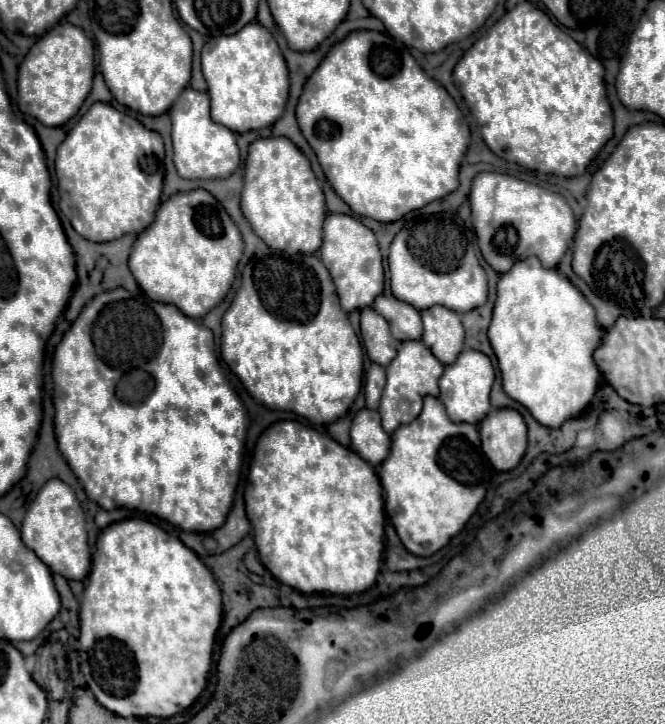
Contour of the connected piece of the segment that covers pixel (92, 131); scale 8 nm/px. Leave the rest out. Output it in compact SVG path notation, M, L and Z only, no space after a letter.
M98 101L80 117L80 121L66 135L66 139L58 145L55 168L60 195L59 207L68 207L72 211L72 227L88 241L102 243L114 241L126 233L140 233L152 223L154 213L160 205L164 183L162 161L164 141L160 133L144 127L138 119L116 111L112 105Z

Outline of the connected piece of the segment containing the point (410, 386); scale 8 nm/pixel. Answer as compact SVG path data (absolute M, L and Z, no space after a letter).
M408 341L398 343L398 355L392 359L392 363L386 367L386 387L382 393L382 401L378 407L378 413L382 417L384 431L392 433L398 425L410 423L420 415L422 411L422 399L426 395L438 395L438 381L444 371L444 365L432 355L432 351L422 341Z

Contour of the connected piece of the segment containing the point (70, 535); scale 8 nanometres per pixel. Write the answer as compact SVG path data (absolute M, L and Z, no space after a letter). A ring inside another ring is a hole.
M50 479L44 483L26 511L20 529L22 543L34 551L50 567L50 571L60 573L66 579L82 581L90 571L90 545L84 525L84 513L74 491L64 481Z

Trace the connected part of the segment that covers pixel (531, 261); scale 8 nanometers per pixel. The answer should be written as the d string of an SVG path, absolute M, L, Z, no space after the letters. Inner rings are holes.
M536 257L522 259L512 267L512 271L500 275L488 339L498 359L504 393L528 407L540 425L560 427L566 419L576 417L594 397L600 383L600 371L592 353L602 339L602 327L596 321L596 311L566 275L556 269L544 269Z

